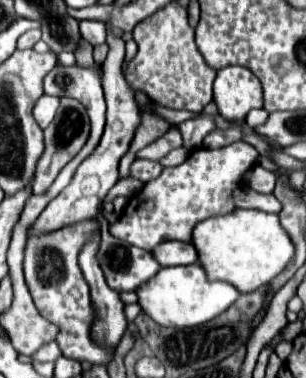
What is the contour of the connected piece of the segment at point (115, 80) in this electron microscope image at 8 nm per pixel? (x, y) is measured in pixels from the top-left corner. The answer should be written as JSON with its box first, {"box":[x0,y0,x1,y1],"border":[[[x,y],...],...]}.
{"box":[34,22,142,234],"border":[[[106,22],[106,30],[108,30],[106,44],[108,44],[110,52],[108,52],[108,58],[102,64],[102,88],[104,88],[108,112],[106,112],[106,128],[104,128],[102,140],[96,146],[96,150],[78,166],[72,182],[38,216],[38,220],[34,222],[34,232],[36,234],[54,232],[62,226],[68,226],[68,224],[74,224],[74,222],[80,222],[80,220],[88,220],[88,218],[96,218],[98,206],[106,198],[108,190],[118,182],[118,162],[128,152],[128,146],[130,146],[130,142],[136,134],[136,128],[142,122],[138,104],[134,100],[134,92],[132,92],[130,84],[124,80],[124,72],[122,72],[124,40],[112,34],[110,22]]]}

